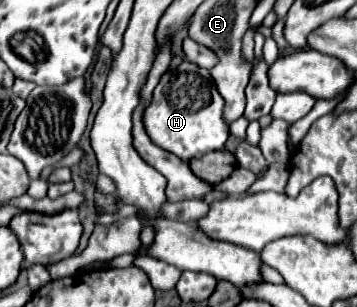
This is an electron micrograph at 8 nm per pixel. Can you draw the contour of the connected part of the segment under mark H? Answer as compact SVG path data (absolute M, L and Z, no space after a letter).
M183 62L175 72L163 74L153 92L153 102L145 112L145 130L151 140L167 152L189 162L207 152L221 150L229 138L229 122L223 118L225 100L217 92L217 86L209 70Z

